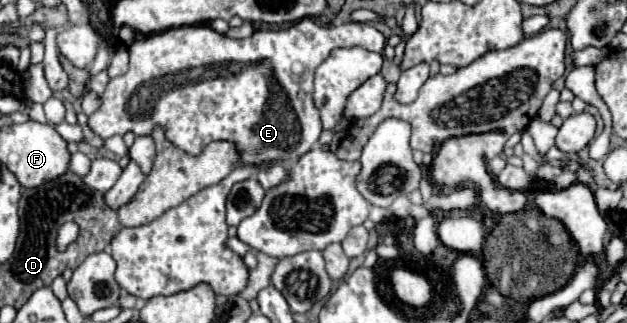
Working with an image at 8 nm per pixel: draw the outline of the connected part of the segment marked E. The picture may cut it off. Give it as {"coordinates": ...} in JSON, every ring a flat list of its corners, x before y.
{"coordinates":[[311,18,299,20,295,22,291,28,287,30,257,30,253,36,243,38,243,40,235,40,229,38,225,34,215,32,213,28,209,28,207,24,195,24,195,26,181,26,181,28,169,28,165,32,157,32,151,38,145,40,135,40,133,46,129,48,129,70,123,76,117,76,113,80,109,80,105,94,103,94,103,102,101,106,89,116,87,126,101,138,111,138,115,134,123,136,125,132,135,132,137,136,145,136,151,134,153,126,163,126,167,138,181,150,185,150,187,154,199,154,209,142,217,140,217,138,233,138,233,142,241,142,241,150,245,150,245,162,241,164,261,164,261,162,295,162,301,154,305,154,307,150,311,150,311,146,319,140,319,134,323,130,321,126,321,116,319,110,313,102,313,72,315,68,329,56,331,50,335,48,351,48,351,46,361,46,373,52,381,52,385,46,385,38,379,30,375,30,371,24,359,24,359,22,349,22,343,26,319,26,315,24]]}

